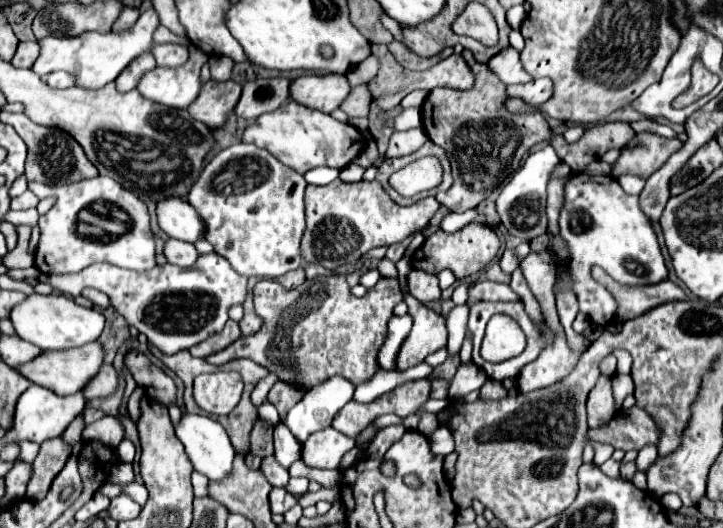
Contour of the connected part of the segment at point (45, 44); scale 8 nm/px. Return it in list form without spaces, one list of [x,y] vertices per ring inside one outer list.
[[[151,8],[151,10],[143,12],[139,16],[139,20],[135,22],[135,26],[127,32],[119,32],[119,34],[115,34],[115,32],[107,32],[107,34],[85,32],[75,38],[47,36],[47,38],[39,40],[41,52],[35,60],[35,64],[31,66],[31,70],[39,76],[45,76],[55,70],[63,70],[63,72],[69,72],[75,76],[75,86],[85,88],[85,90],[99,90],[105,84],[113,82],[135,56],[153,48],[151,36],[157,26],[159,26],[159,18],[157,18],[157,12]]]

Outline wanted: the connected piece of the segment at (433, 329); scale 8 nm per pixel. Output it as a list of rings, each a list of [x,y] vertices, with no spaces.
[[[401,258],[397,262],[397,270],[399,270],[399,286],[403,292],[403,300],[409,308],[409,316],[413,318],[413,328],[409,332],[409,336],[405,338],[405,342],[399,348],[397,354],[397,370],[403,372],[419,362],[423,362],[431,352],[443,348],[447,344],[447,326],[445,326],[445,318],[437,312],[433,312],[431,308],[427,308],[425,304],[417,302],[409,292],[407,292],[407,274],[411,270],[411,264],[407,258]]]

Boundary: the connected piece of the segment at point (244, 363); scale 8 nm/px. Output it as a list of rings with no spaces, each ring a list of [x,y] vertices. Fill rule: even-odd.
[[[233,360],[233,370],[237,370],[241,376],[243,376],[243,382],[245,386],[249,386],[249,396],[255,388],[255,384],[265,378],[265,374],[269,374],[267,368],[251,362],[251,360]]]

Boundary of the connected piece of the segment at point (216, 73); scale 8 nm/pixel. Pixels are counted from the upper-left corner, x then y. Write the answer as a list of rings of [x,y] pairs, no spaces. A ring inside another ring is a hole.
[[[209,56],[209,68],[211,68],[213,80],[229,80],[233,60],[225,58],[225,56]]]

